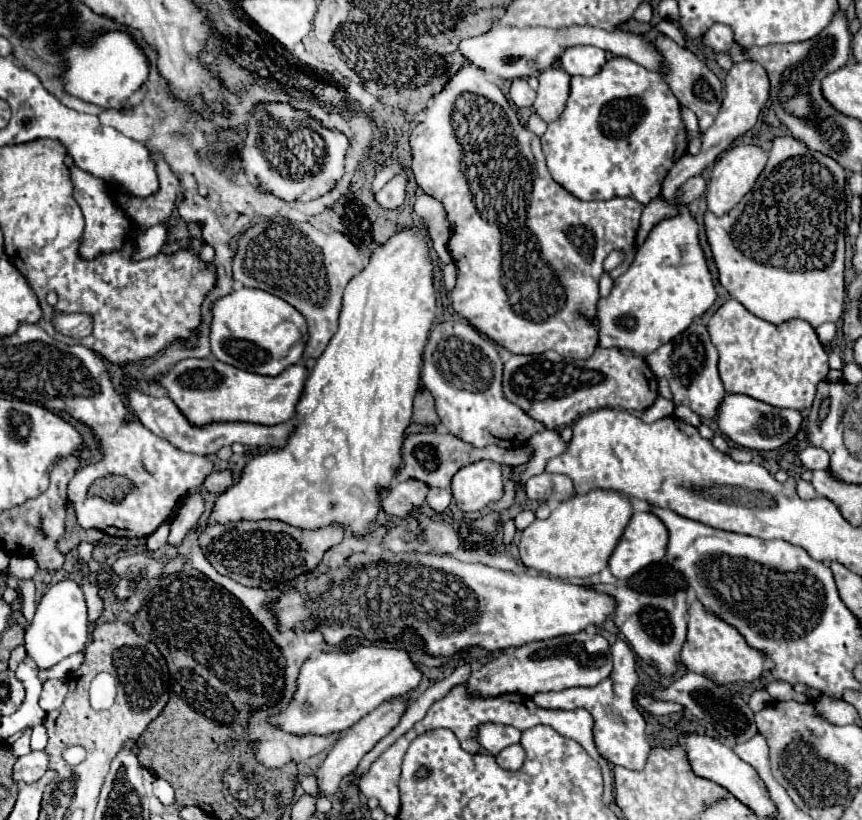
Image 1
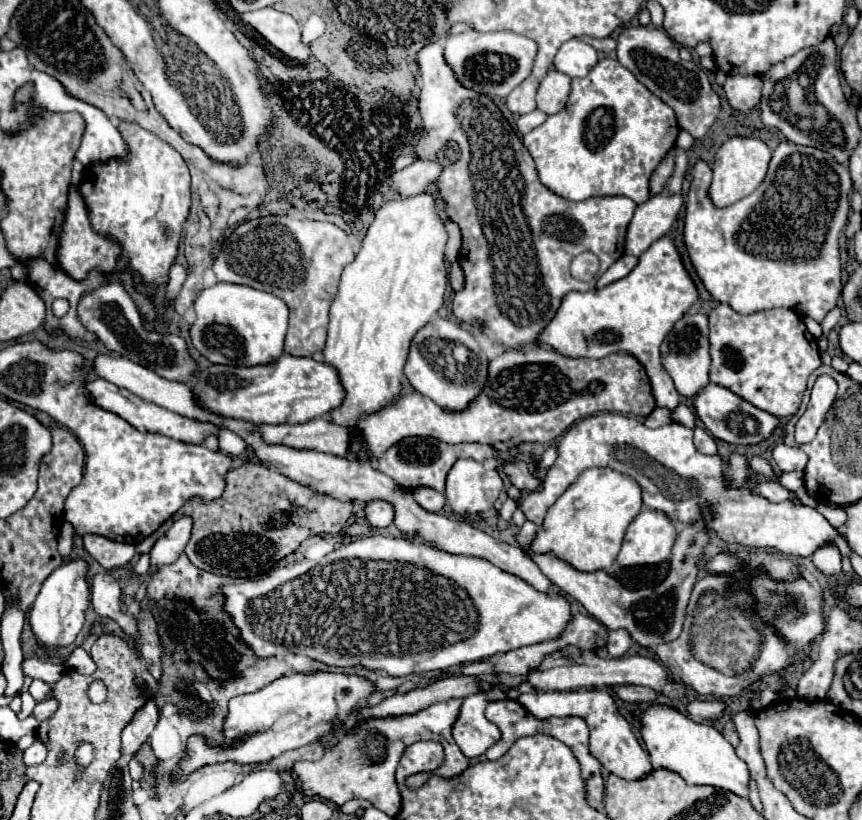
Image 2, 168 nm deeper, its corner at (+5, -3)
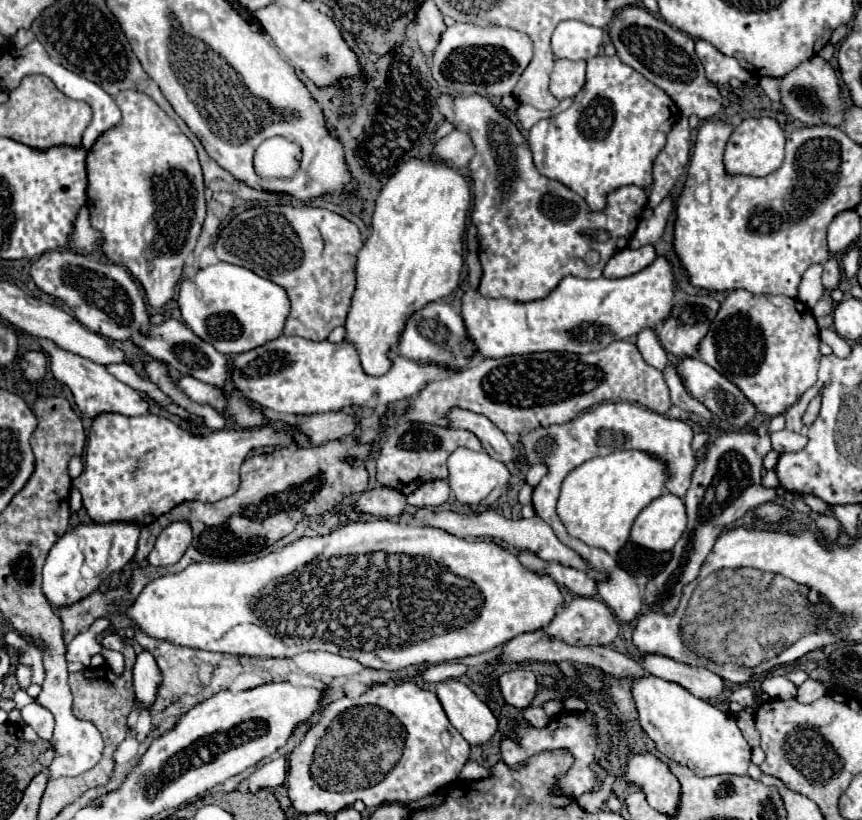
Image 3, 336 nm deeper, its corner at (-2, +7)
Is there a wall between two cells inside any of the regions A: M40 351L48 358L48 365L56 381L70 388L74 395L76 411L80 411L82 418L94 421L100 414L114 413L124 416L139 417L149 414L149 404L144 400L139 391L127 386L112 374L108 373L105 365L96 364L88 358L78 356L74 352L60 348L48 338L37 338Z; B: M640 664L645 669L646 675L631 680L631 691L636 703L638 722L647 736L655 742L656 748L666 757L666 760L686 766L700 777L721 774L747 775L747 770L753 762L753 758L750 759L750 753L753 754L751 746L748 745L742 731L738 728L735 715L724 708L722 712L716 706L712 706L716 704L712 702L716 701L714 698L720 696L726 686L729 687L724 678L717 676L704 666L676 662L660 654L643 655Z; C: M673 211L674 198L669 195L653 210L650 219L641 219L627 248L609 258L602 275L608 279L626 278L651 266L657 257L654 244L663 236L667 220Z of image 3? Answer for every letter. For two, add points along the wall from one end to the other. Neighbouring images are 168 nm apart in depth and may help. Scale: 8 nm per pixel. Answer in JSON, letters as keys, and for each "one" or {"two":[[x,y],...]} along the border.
{"A":"one","B":{"two":[[646,674],[649,672],[660,678],[675,681],[693,695],[712,700]]},"C":{"two":[[653,245],[646,244],[635,249],[627,247]]}}

